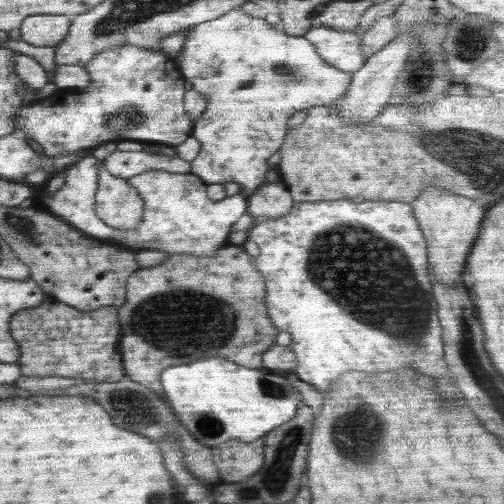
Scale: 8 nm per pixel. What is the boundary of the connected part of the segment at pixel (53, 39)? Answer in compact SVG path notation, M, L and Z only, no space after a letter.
M66 15L27 16L20 26L21 39L32 46L57 46L68 34L70 23Z

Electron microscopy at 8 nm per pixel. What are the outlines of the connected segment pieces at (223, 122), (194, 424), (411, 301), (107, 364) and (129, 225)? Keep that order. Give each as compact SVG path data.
M241 7L185 31L184 47L176 56L180 60L181 74L194 90L204 94L206 100L206 112L193 122L192 137L201 147L191 162L191 172L208 185L236 182L241 186L241 192L249 196L266 183L265 174L270 168L268 158L284 143L288 120L300 110L328 105L342 97L352 81L352 73L326 64L318 56L314 44L302 35L278 32L265 18L252 18L244 14Z
M208 358L190 364L180 364L174 368L168 367L160 373L160 384L165 395L163 399L173 409L186 430L198 442L210 448L232 439L254 441L294 417L296 407L304 403L304 397L298 387L276 372L270 372L270 369L264 366L259 369L248 368L226 358Z
M322 200L318 202L300 202L294 203L289 214L283 218L255 218L251 222L252 226L249 230L249 239L258 245L260 254L253 260L255 270L260 272L266 284L266 314L272 320L272 324L281 332L290 334L292 352L296 354L296 362L298 366L293 369L296 376L299 376L304 382L313 384L317 390L328 390L328 386L338 380L340 374L348 372L348 370L362 370L362 372L390 372L390 370L398 370L404 364L408 366L416 366L420 372L426 372L430 376L436 376L440 382L440 390L450 396L452 394L452 382L446 376L448 364L444 362L444 350L442 350L442 327L440 319L436 316L437 302L430 286L431 278L428 268L427 244L420 231L419 224L414 218L413 209L408 203L399 201L380 202L366 200L357 202L346 200Z
M48 295L43 304L38 304L34 308L18 310L10 318L10 335L20 345L20 358L16 363L20 365L20 375L22 376L52 375L64 378L77 377L84 381L98 382L118 382L125 376L120 353L120 324L116 306L82 312L82 310L76 310Z
M98 160L98 190L95 194L95 214L109 226L131 230L141 222L143 201L138 190L127 179L112 176Z

